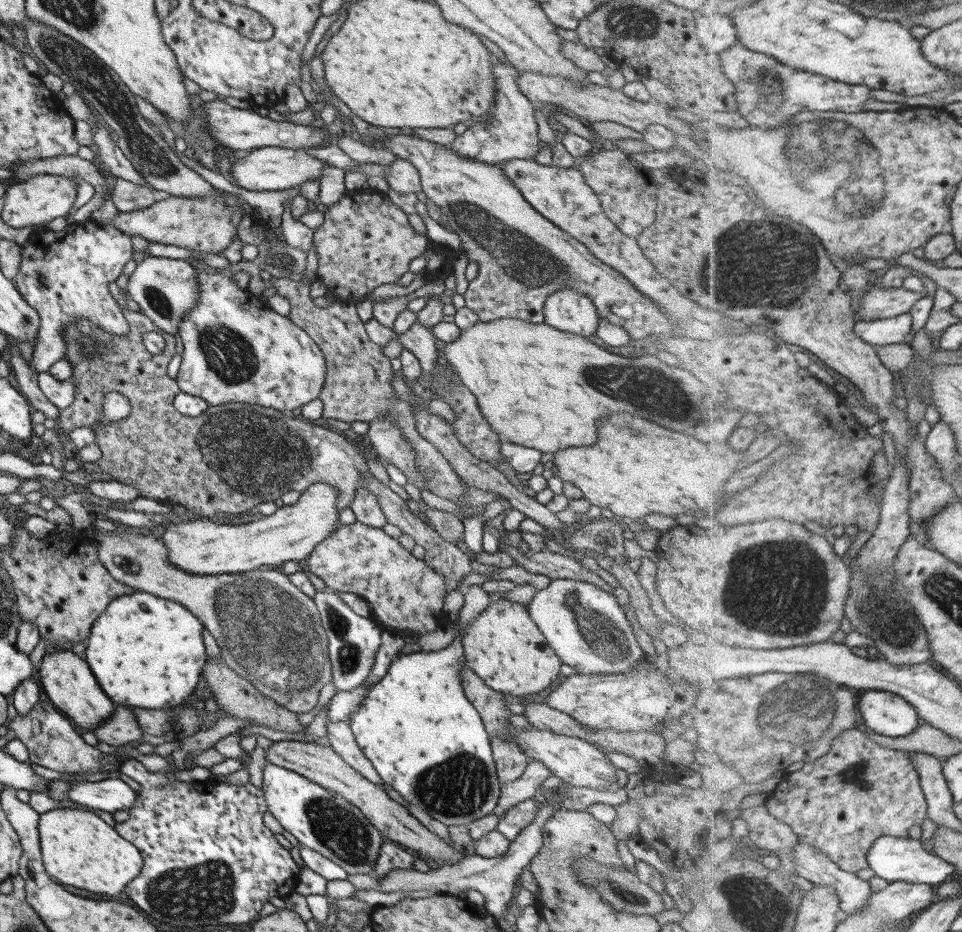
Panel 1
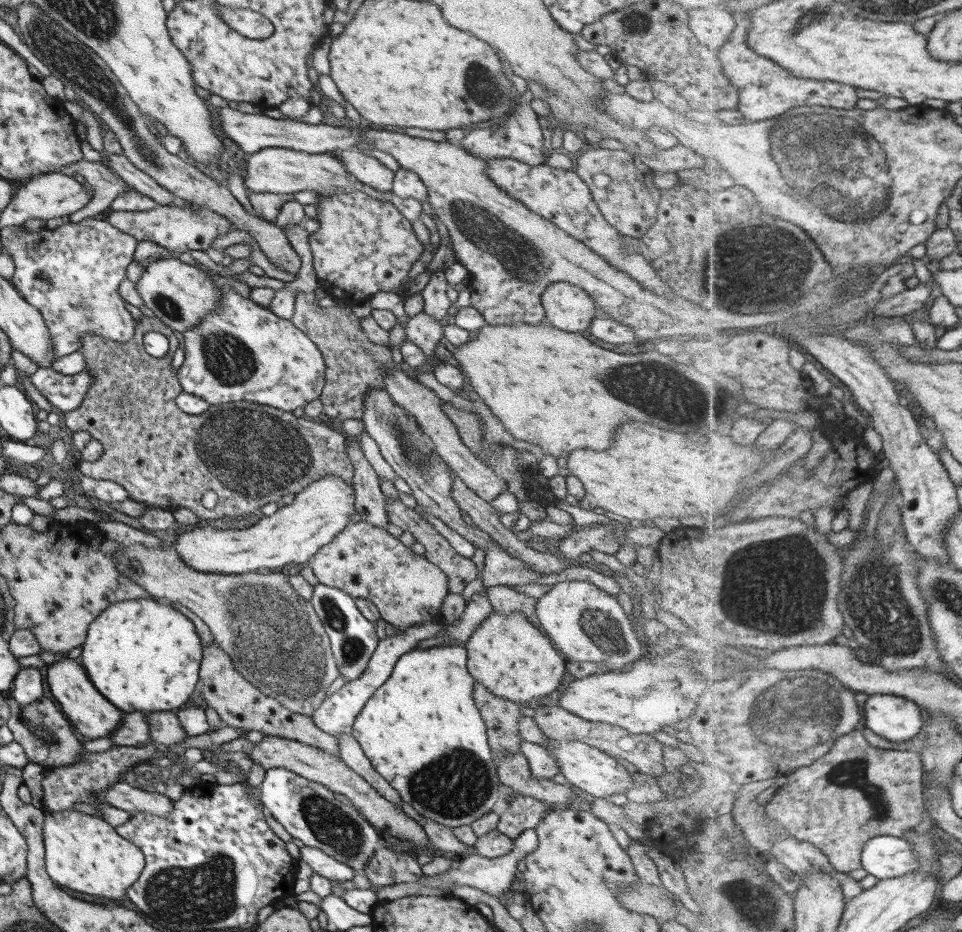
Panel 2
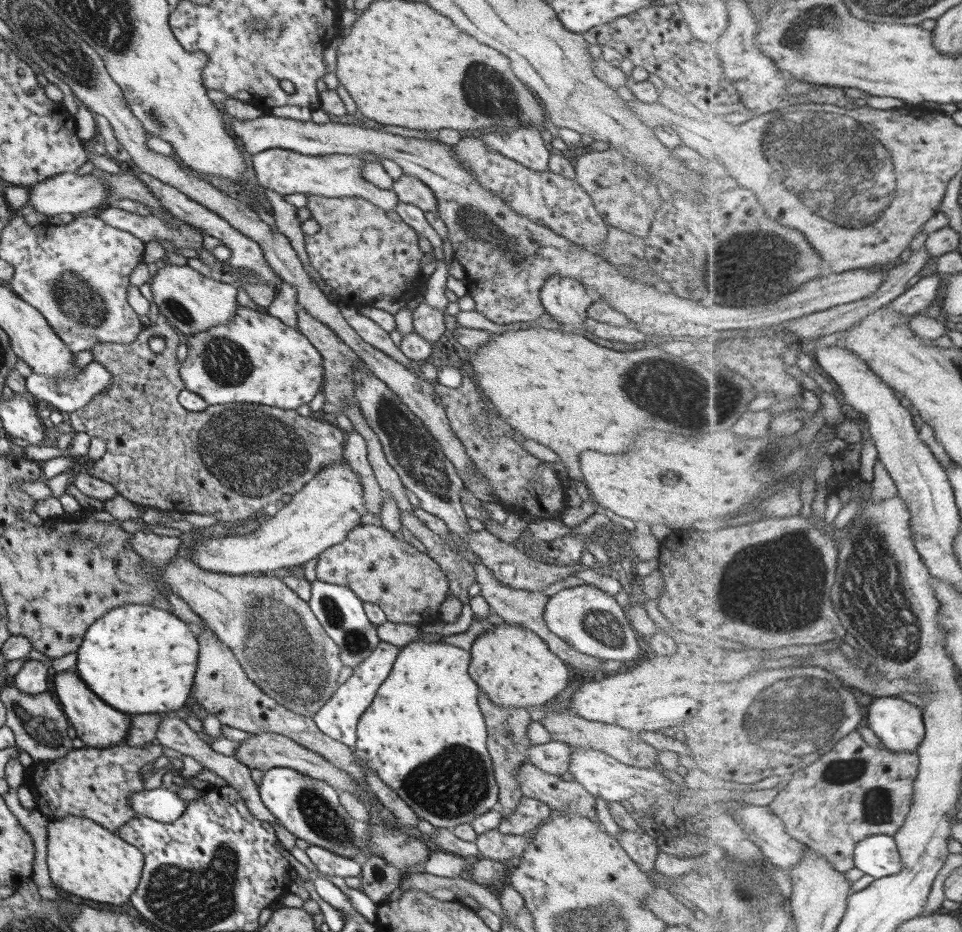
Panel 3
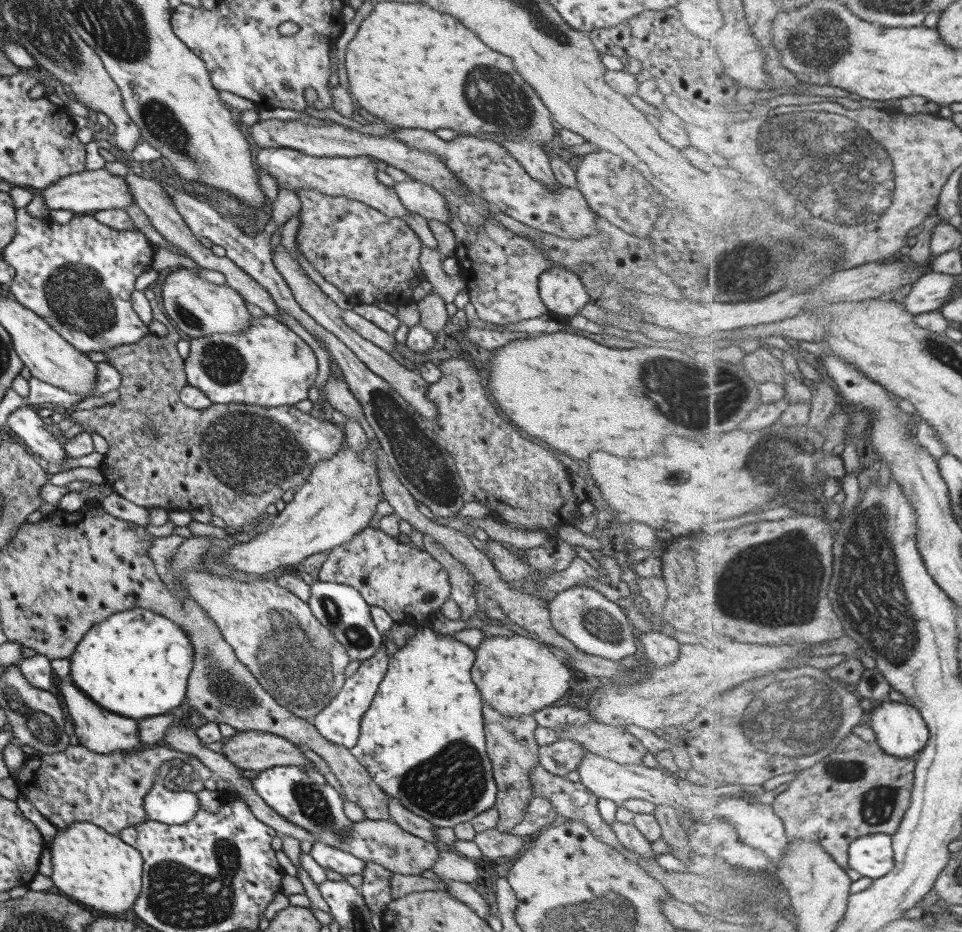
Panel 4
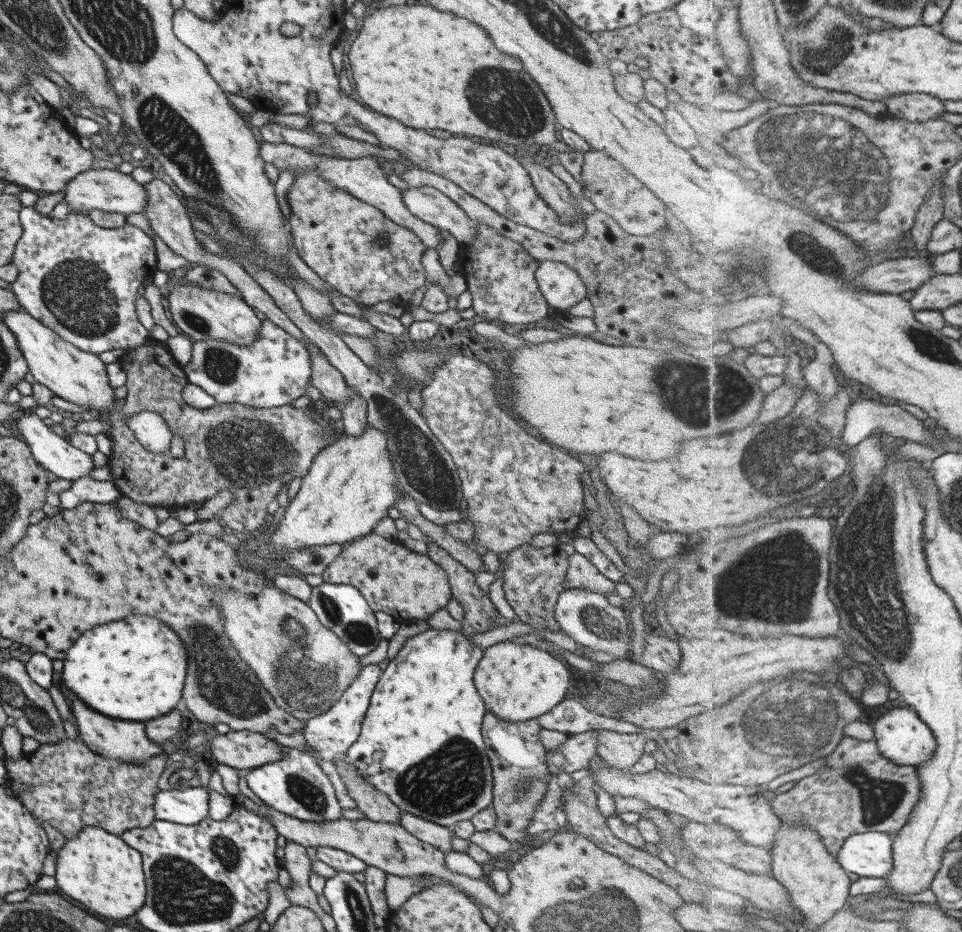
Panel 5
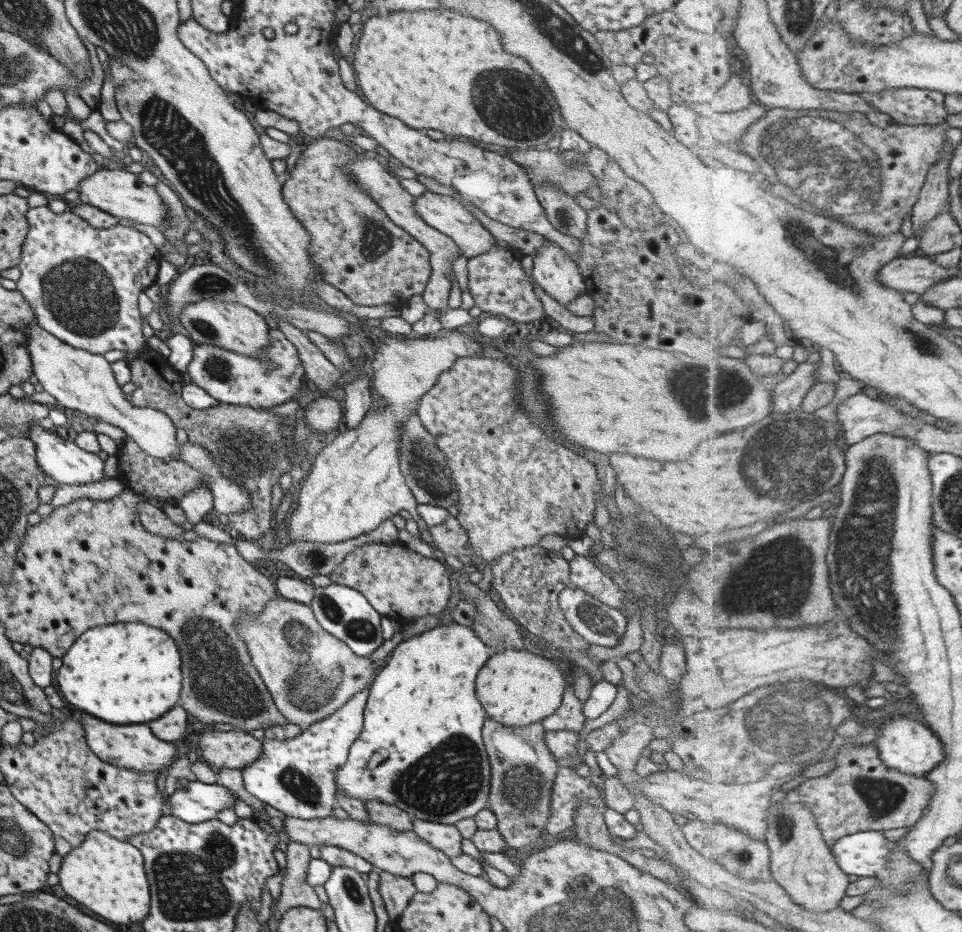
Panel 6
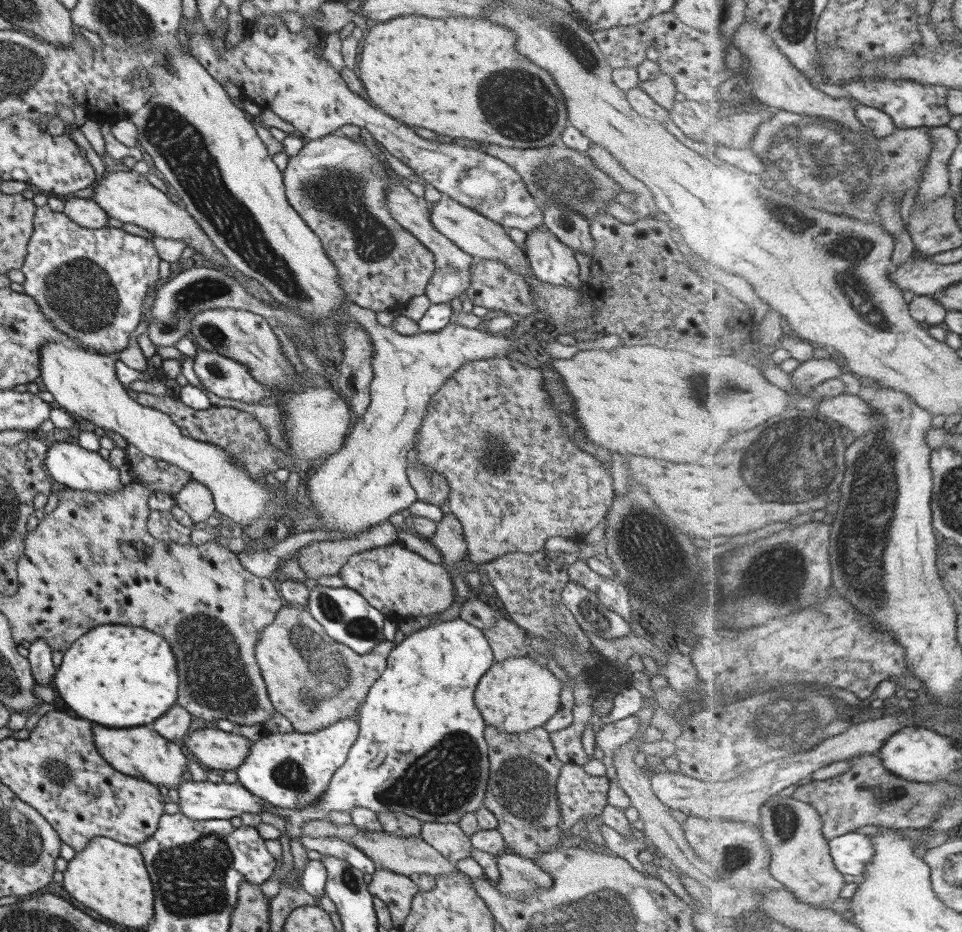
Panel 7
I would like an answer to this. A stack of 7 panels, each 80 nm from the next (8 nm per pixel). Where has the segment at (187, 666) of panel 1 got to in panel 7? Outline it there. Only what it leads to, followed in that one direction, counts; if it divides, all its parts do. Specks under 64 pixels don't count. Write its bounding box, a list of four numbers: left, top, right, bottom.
[52,624,177,728]

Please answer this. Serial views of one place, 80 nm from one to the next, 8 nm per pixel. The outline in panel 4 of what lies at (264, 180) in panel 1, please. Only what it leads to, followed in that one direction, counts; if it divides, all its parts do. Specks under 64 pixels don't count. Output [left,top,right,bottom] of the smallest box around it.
[254,148,408,220]

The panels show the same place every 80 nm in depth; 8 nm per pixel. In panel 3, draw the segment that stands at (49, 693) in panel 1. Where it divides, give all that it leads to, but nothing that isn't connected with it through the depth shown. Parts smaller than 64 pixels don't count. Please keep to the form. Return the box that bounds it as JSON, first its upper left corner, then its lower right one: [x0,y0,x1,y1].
[49,668,130,748]

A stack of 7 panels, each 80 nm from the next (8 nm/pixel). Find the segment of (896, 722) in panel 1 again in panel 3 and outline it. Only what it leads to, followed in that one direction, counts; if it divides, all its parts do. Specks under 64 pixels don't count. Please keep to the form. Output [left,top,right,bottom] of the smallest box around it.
[867,697,926,752]

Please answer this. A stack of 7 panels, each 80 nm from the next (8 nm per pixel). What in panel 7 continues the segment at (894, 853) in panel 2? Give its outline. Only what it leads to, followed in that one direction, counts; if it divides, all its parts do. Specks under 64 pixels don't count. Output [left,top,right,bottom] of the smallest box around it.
[830,832,876,879]

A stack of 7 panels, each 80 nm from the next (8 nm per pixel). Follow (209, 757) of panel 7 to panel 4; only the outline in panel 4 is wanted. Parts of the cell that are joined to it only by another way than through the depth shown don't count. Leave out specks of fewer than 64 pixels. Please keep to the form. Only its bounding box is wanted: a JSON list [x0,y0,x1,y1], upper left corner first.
[220,731,314,771]

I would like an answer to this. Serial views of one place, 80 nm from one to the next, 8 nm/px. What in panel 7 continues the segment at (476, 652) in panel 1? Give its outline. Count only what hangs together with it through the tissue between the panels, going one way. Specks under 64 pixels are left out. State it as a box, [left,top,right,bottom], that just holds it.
[473,655,561,732]

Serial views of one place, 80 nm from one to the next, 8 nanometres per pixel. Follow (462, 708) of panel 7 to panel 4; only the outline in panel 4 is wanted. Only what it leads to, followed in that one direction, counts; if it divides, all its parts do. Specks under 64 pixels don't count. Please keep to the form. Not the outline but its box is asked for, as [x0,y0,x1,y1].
[348,624,496,828]

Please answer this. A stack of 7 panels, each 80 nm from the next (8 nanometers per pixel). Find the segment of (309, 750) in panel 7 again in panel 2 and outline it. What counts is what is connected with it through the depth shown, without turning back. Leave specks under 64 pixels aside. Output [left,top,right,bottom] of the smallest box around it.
[255,623,451,872]

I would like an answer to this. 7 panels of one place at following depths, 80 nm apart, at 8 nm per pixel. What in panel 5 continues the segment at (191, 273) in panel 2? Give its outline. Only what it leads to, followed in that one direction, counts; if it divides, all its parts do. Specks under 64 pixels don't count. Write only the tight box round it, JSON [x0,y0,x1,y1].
[167,279,261,347]

